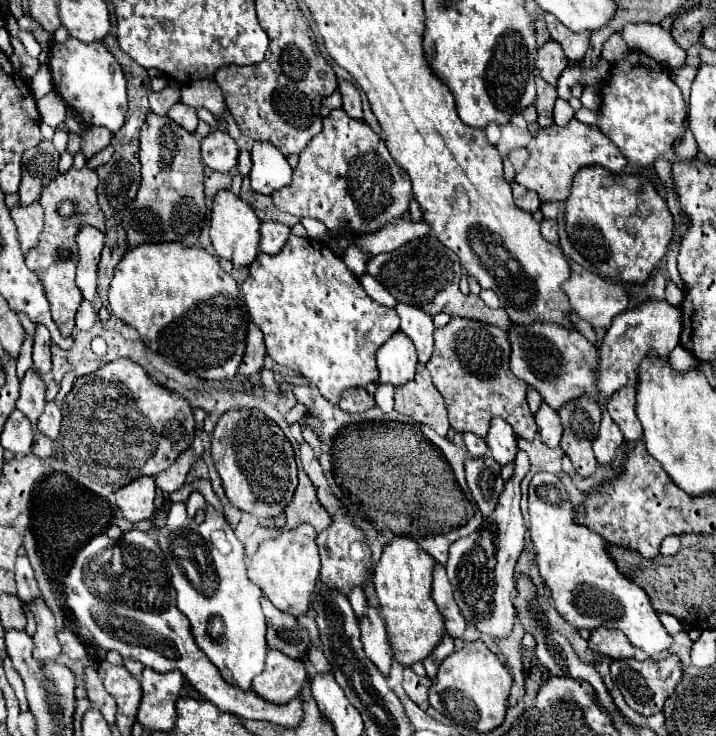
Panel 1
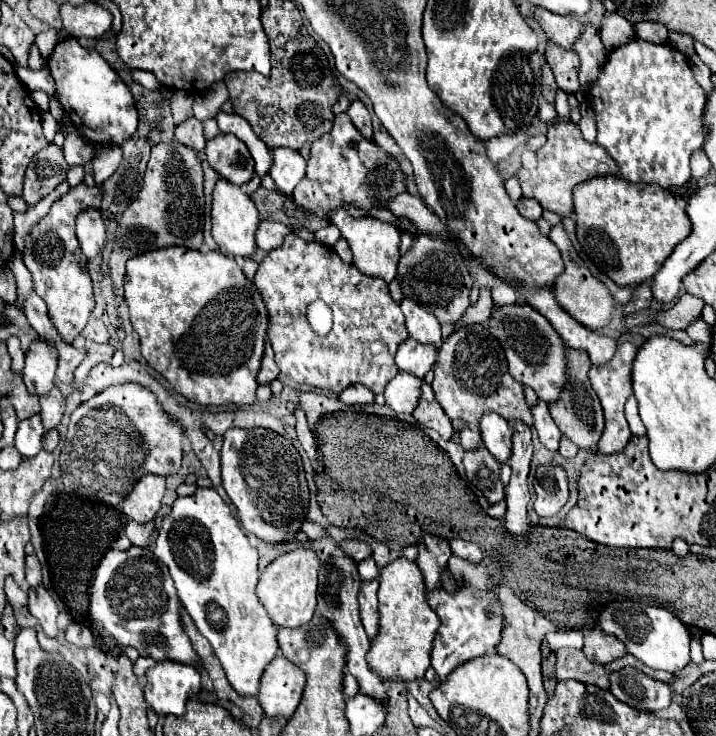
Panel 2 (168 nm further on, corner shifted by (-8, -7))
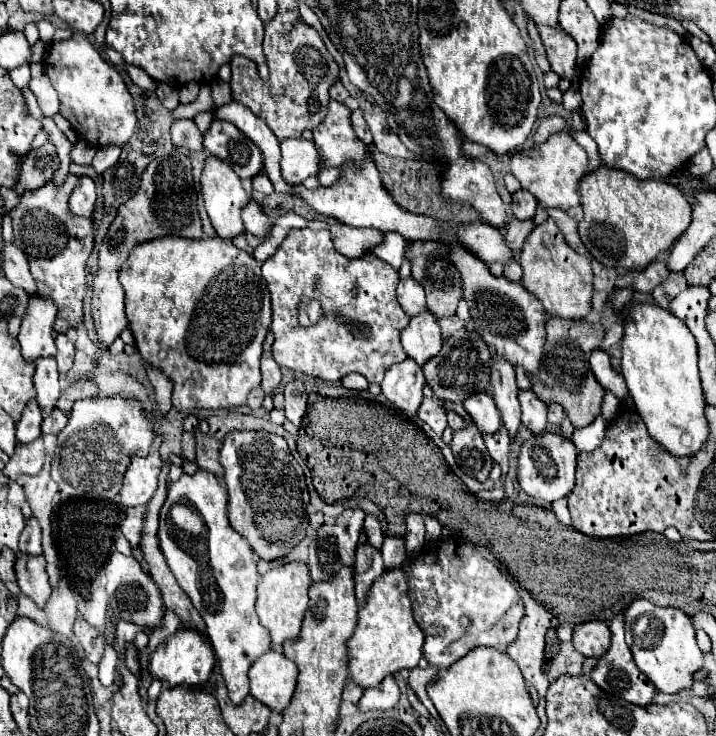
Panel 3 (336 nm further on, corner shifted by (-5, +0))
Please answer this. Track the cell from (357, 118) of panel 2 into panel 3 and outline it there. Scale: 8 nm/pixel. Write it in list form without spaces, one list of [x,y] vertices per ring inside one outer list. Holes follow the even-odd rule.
[[[362,109],[352,111],[352,127],[354,127],[356,135],[370,147],[370,145],[372,145],[372,135],[370,135],[370,129],[368,129],[368,125],[366,125],[366,121],[364,121]]]

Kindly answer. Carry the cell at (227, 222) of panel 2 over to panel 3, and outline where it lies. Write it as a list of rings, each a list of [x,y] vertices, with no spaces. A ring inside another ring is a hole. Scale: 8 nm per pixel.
[[[216,157],[206,159],[204,171],[202,171],[202,197],[204,197],[204,205],[206,205],[208,217],[212,221],[212,227],[216,229],[216,233],[222,239],[230,241],[244,233],[244,223],[240,219],[240,213],[242,213],[244,205],[248,205],[250,195],[242,189],[240,177],[236,177],[236,173],[228,167],[228,163],[218,161]]]

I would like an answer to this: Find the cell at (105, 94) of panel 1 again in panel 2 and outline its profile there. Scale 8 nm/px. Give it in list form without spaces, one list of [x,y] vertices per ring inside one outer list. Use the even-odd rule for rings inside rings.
[[[65,38],[47,58],[47,68],[55,80],[57,100],[85,140],[89,140],[93,146],[119,146],[135,134],[137,108],[133,104],[131,90],[95,50],[83,48],[75,38]]]

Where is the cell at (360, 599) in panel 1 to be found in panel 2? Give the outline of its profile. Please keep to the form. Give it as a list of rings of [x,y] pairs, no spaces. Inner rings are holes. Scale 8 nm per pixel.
[[[372,557],[366,558],[357,564],[361,580],[377,579],[378,569]]]

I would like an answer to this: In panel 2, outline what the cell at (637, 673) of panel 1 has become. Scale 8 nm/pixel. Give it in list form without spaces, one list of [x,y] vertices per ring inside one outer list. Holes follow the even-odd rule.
[[[625,666],[619,672],[609,674],[609,690],[611,694],[639,710],[657,712],[671,704],[671,686],[645,676],[641,670],[633,666]]]

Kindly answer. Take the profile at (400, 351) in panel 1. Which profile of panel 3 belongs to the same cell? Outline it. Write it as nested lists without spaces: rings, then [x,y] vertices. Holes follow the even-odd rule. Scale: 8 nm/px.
[[[422,313],[410,319],[408,327],[400,335],[406,357],[414,359],[418,365],[424,365],[430,357],[438,355],[442,347],[440,327],[432,313]]]

